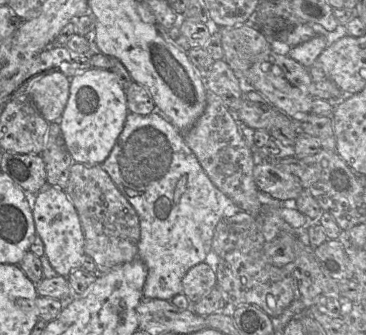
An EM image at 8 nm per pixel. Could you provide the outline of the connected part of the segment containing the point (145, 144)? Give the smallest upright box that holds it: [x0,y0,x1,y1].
[101,111,243,301]

